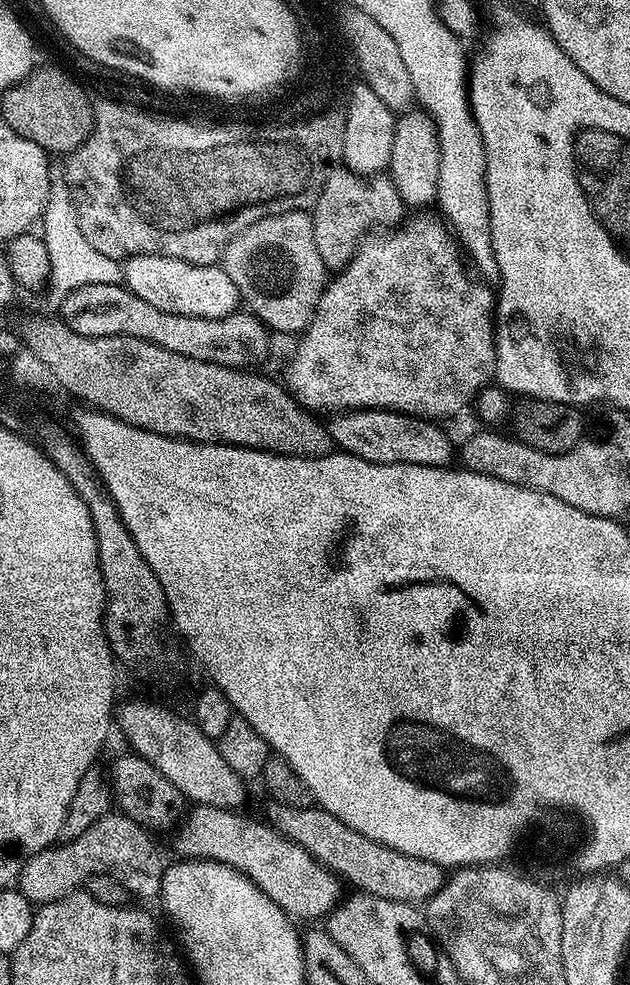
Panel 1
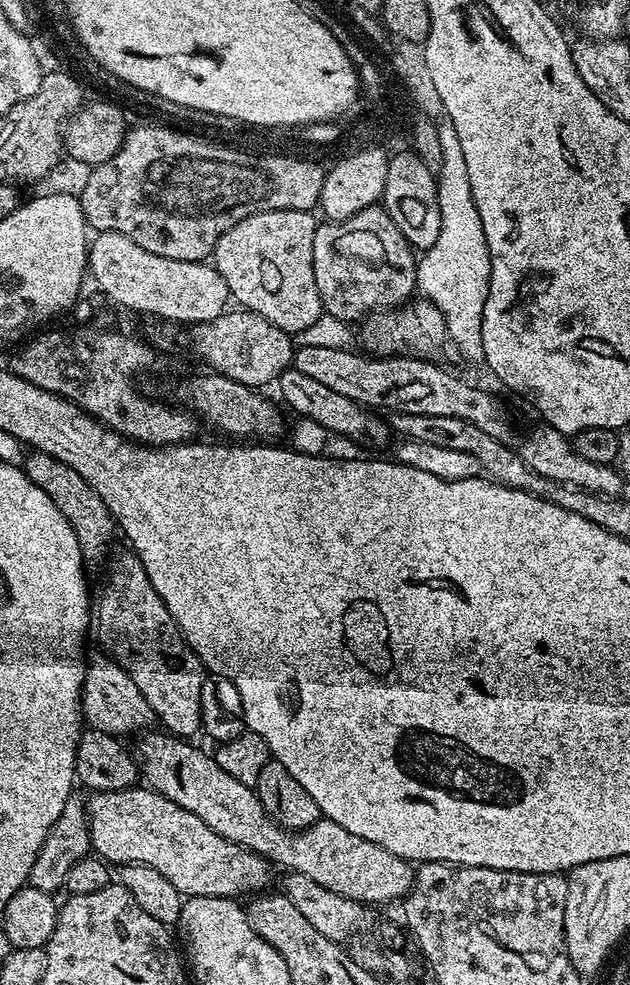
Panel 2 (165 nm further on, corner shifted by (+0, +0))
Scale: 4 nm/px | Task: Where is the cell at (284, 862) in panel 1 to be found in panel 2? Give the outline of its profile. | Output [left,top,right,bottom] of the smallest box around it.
[86,786,273,898]

